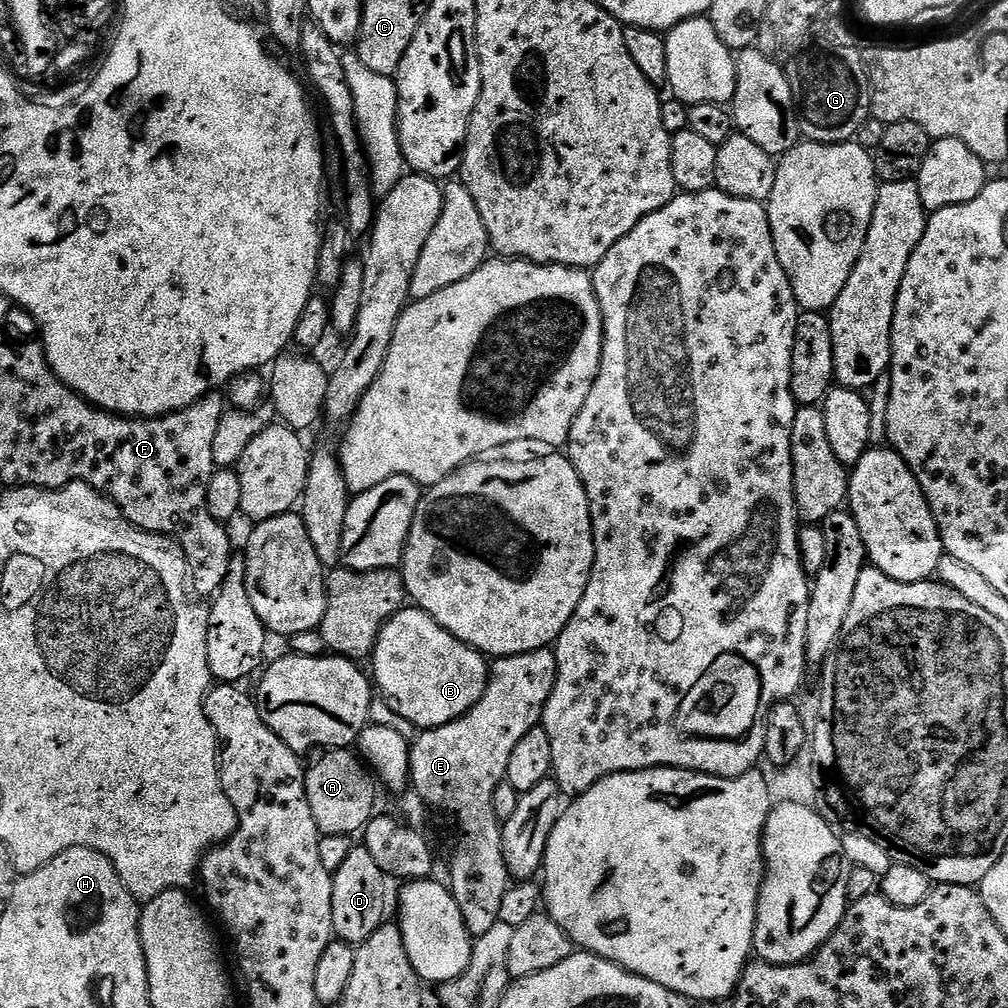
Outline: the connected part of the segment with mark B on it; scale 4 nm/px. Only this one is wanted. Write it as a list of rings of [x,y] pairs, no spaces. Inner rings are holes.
[[[415,606],[401,608],[385,622],[376,639],[370,663],[370,672],[379,695],[393,711],[408,719],[416,730],[441,728],[459,716],[465,716],[482,698],[490,671],[489,661],[481,653],[462,643],[457,636],[450,635],[431,614]]]

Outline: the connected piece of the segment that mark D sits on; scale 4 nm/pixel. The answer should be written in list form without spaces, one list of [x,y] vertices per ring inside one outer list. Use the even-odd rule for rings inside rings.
[[[363,846],[353,847],[350,858],[342,862],[332,877],[332,930],[344,943],[353,946],[365,944],[385,923],[384,881],[386,875],[374,862],[373,855]]]

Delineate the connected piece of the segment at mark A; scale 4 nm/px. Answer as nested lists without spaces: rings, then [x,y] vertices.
[[[328,750],[305,771],[306,798],[321,836],[351,836],[363,833],[374,817],[377,781],[364,760],[352,750]]]

